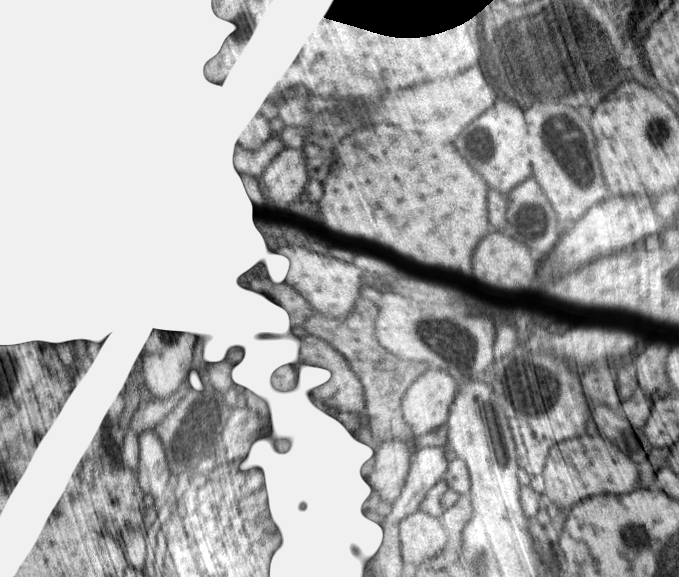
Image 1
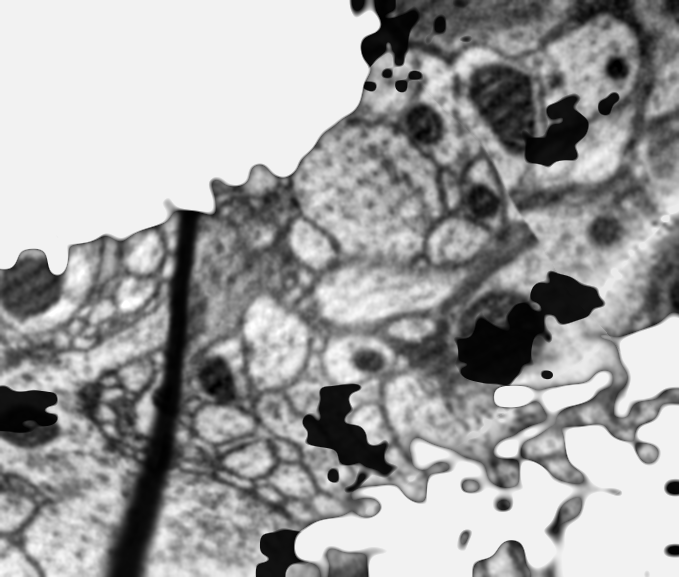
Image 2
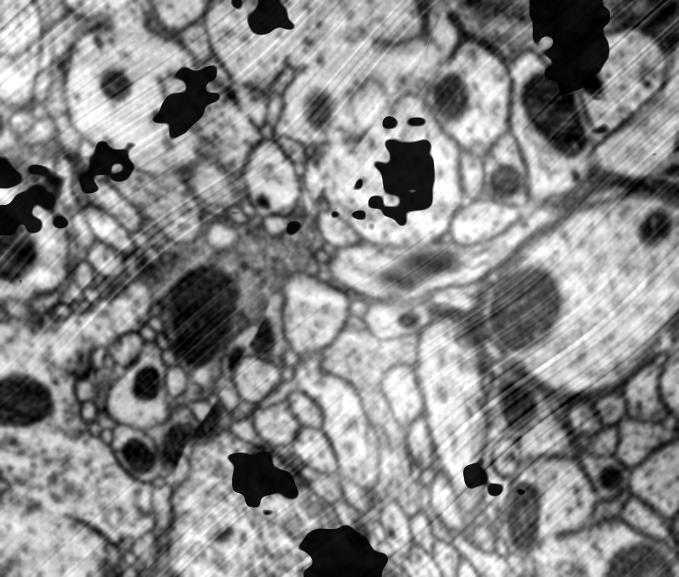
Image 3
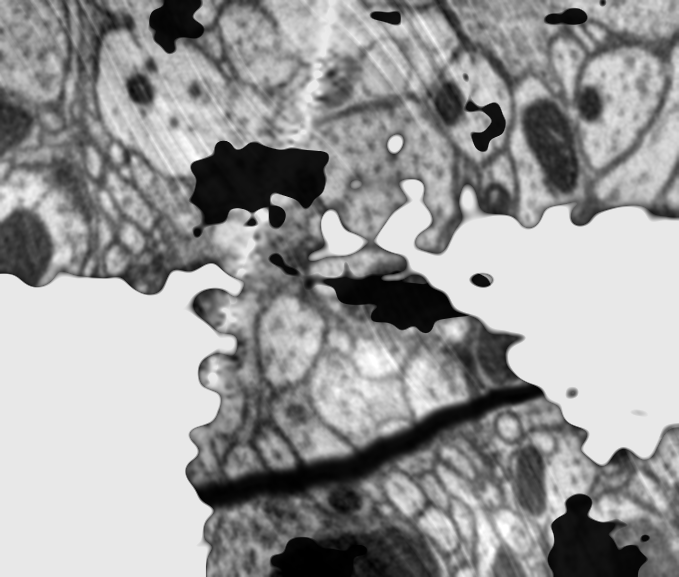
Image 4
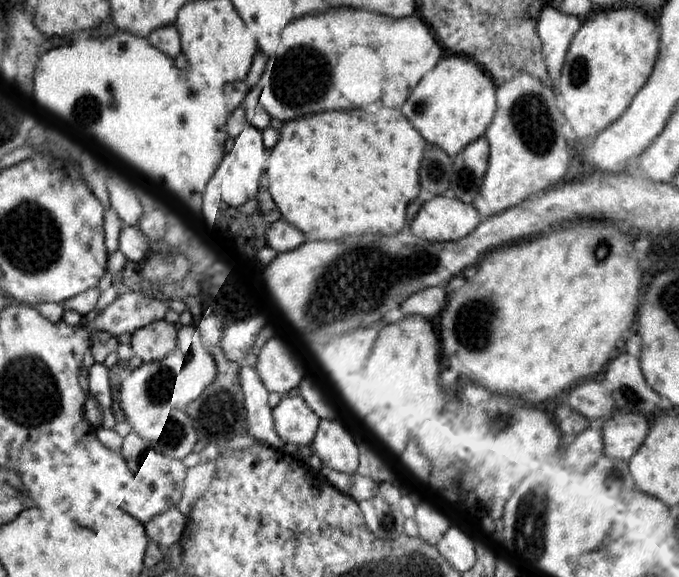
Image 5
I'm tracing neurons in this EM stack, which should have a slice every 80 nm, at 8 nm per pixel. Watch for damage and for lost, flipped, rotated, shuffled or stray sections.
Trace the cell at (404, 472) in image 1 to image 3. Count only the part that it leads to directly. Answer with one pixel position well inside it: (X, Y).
(399, 530)

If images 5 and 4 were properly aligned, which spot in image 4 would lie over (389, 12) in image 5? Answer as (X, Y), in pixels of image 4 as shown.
(410, 2)

